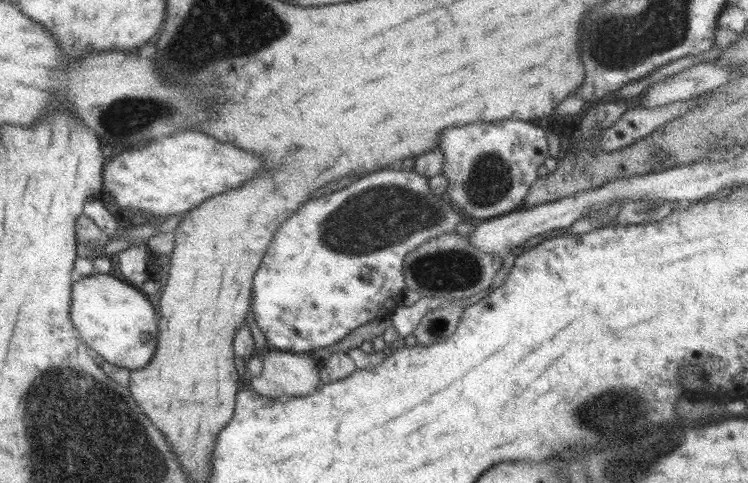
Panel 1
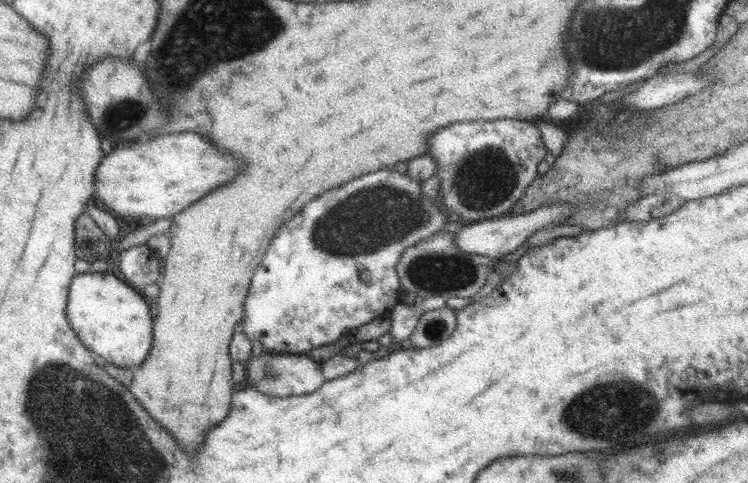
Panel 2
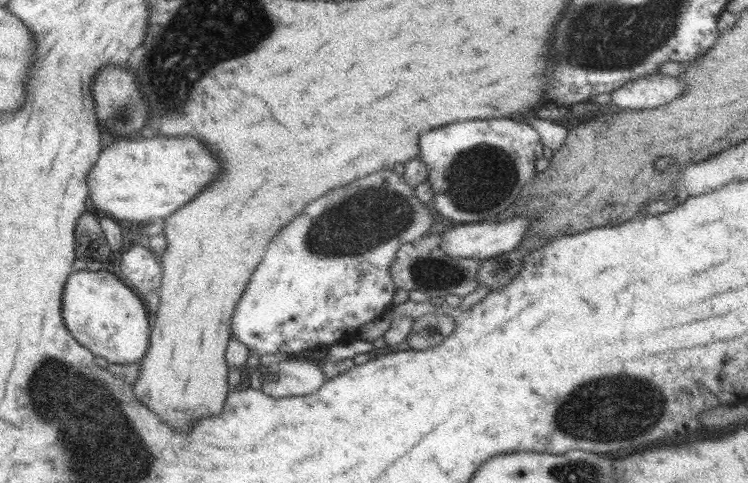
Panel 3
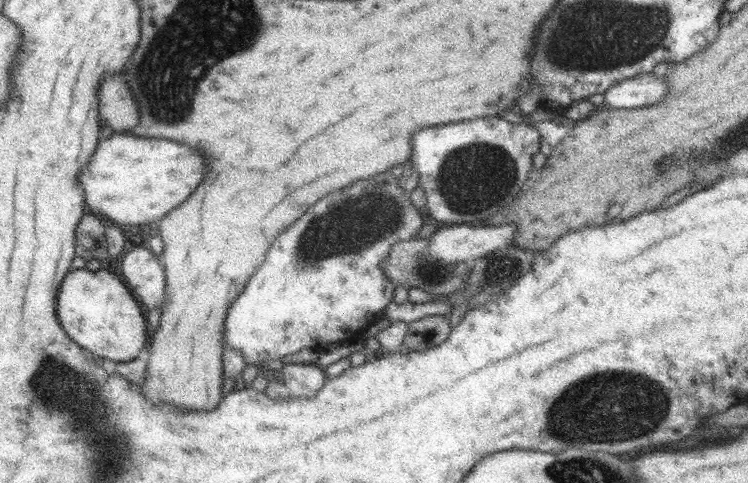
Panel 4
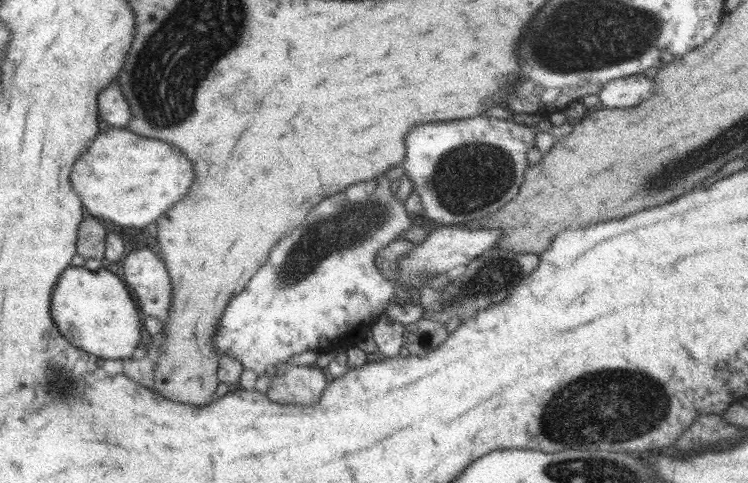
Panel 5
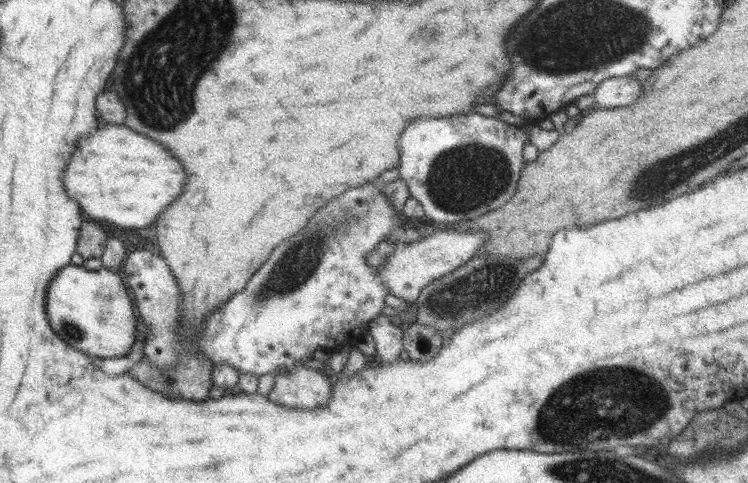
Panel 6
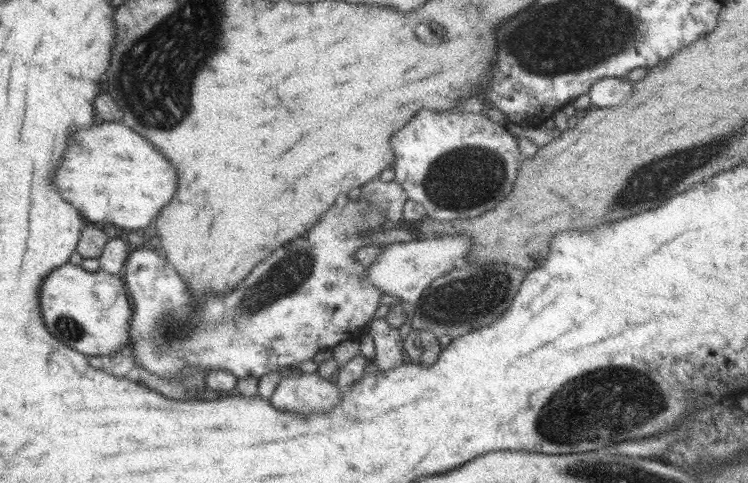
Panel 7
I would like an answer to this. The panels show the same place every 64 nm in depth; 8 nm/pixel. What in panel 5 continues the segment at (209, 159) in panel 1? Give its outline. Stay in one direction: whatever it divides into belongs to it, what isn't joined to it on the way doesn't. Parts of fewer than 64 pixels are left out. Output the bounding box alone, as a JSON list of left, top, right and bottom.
[70,127,195,228]

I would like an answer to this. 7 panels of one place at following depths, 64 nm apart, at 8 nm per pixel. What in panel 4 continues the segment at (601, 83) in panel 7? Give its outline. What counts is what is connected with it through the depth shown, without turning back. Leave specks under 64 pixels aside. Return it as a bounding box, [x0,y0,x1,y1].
[603,73,667,111]

